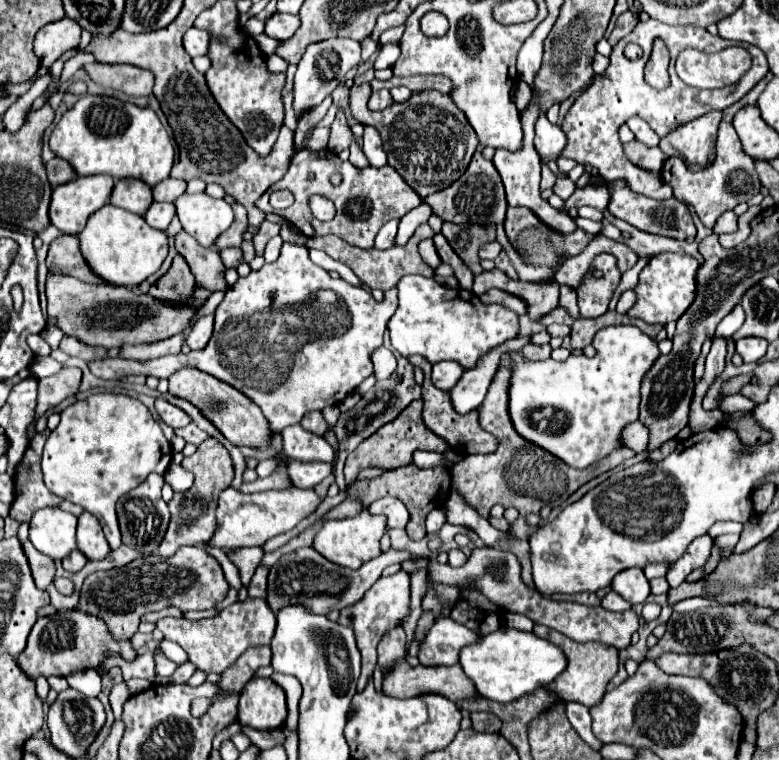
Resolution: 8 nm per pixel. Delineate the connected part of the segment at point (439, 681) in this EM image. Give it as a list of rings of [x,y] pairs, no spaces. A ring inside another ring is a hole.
[[[400,660],[400,664],[388,668],[388,672],[384,672],[382,676],[382,692],[386,696],[394,696],[394,698],[410,698],[410,696],[418,696],[424,692],[434,692],[434,694],[442,694],[454,702],[458,700],[472,700],[476,696],[474,684],[472,680],[468,680],[468,676],[464,676],[464,670],[460,668],[460,664],[454,666],[416,666],[412,668],[406,660]]]

